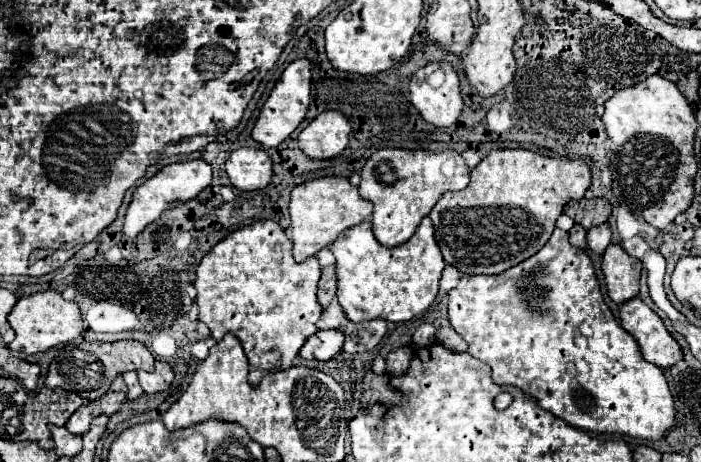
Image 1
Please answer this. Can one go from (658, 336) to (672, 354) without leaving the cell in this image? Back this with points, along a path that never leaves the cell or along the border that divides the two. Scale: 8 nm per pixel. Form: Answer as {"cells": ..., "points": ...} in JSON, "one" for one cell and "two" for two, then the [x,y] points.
{"cells":"one","points":[[665,351]]}

